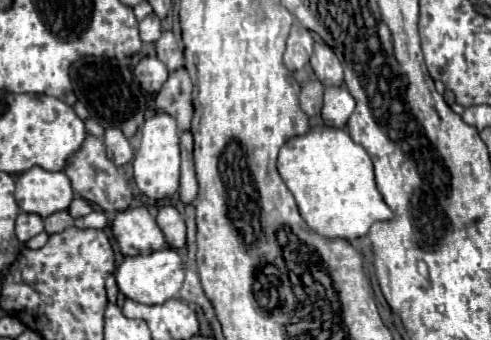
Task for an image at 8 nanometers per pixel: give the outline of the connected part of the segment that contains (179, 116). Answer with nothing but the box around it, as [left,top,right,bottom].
[156,68,194,132]

